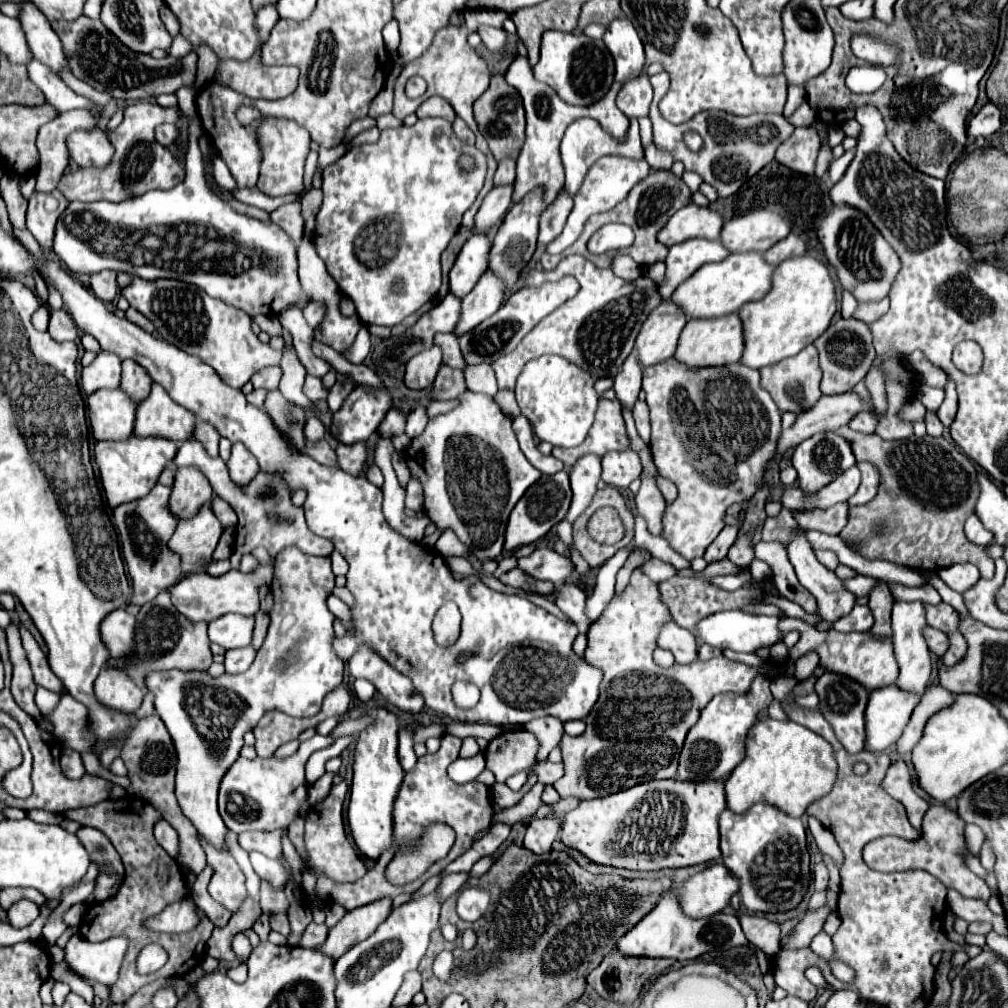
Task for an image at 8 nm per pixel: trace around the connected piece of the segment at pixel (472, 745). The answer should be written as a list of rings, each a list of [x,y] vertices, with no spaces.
[[[464,738],[464,740],[462,740],[460,756],[462,756],[462,758],[470,758],[470,756],[474,756],[476,752],[480,752],[480,746],[478,746],[476,738]]]

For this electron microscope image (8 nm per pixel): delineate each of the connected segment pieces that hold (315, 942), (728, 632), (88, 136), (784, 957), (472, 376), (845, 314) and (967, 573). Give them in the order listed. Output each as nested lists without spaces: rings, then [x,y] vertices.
[[[312,922],[312,924],[302,932],[298,946],[318,948],[320,944],[324,944],[326,936],[328,936],[328,926],[326,926],[326,924],[316,924],[316,922]]]
[[[730,610],[730,612],[716,612],[712,616],[706,616],[704,620],[700,620],[700,624],[696,624],[696,630],[698,630],[698,638],[704,644],[710,644],[718,650],[730,648],[736,652],[754,652],[762,646],[772,646],[780,640],[776,624],[778,624],[778,616],[752,616],[742,610]]]
[[[94,126],[90,130],[74,130],[68,140],[68,152],[70,158],[78,164],[78,166],[106,166],[108,164],[108,156],[106,152],[114,152],[112,144],[108,142],[106,134],[102,128]]]
[[[809,947],[790,950],[790,952],[780,950],[780,952],[776,954],[774,964],[776,964],[776,968],[774,968],[776,984],[778,984],[780,988],[784,988],[790,996],[802,998],[802,1000],[806,1000],[806,1002],[814,1000],[814,986],[812,986],[812,984],[808,982],[808,978],[804,976],[806,968],[810,968],[810,966],[818,966],[818,968],[822,970],[826,982],[828,982],[830,986],[834,986],[836,990],[842,990],[844,986],[848,986],[848,984],[838,982],[838,980],[832,976],[828,964],[826,964],[824,960],[820,960]]]
[[[490,364],[464,368],[464,380],[466,380],[468,390],[484,392],[484,394],[496,394],[498,392],[494,370],[490,368]]]
[[[844,292],[842,294],[842,318],[852,318],[856,308],[858,308],[858,302],[854,300],[854,296],[850,292]]]
[[[956,564],[944,570],[938,570],[940,578],[956,592],[964,594],[968,588],[972,588],[980,580],[980,572],[972,564]]]

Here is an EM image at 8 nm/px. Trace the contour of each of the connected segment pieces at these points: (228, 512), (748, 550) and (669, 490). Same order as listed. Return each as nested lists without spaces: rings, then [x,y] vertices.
[[[214,498],[214,500],[212,500],[212,508],[214,508],[216,518],[222,520],[222,526],[224,526],[224,528],[236,526],[236,512],[234,512],[226,502],[222,502],[220,498]]]
[[[738,536],[738,540],[734,542],[734,546],[728,552],[727,557],[736,566],[750,566],[752,560],[754,560],[754,550],[748,544],[748,536]]]
[[[658,476],[658,488],[660,488],[662,496],[666,498],[666,504],[672,504],[672,502],[676,500],[676,496],[678,496],[678,490],[676,490],[676,486],[674,486],[674,482],[672,482],[672,480]]]

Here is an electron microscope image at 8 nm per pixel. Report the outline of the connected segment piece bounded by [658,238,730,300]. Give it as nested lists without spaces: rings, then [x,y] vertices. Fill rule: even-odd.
[[[692,238],[684,240],[670,248],[666,258],[666,282],[659,286],[658,292],[664,300],[668,300],[674,292],[674,288],[690,278],[702,264],[708,262],[720,262],[730,254],[728,248],[724,248],[718,240],[704,240],[704,238]]]

